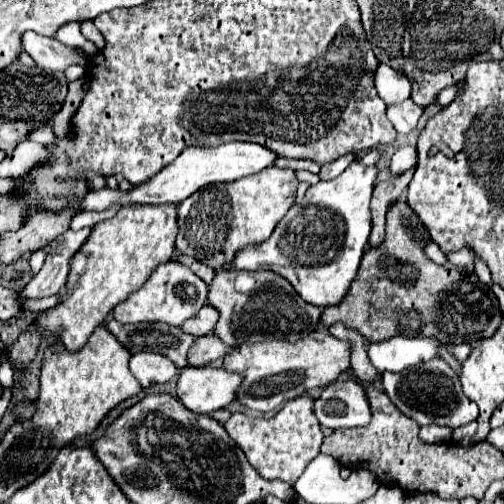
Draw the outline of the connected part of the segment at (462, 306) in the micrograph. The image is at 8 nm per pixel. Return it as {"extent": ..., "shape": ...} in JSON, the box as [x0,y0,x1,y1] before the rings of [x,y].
{"extent":[322,200,502,342],"shape":[[[396,200],[390,204],[386,214],[386,238],[380,246],[368,246],[364,250],[364,262],[360,264],[360,274],[356,282],[352,282],[352,290],[348,298],[340,302],[340,306],[332,306],[332,310],[324,310],[322,324],[328,328],[334,322],[344,322],[348,328],[358,330],[368,342],[388,340],[392,336],[436,336],[442,342],[470,342],[474,334],[494,334],[502,324],[502,312],[498,300],[490,286],[478,280],[474,270],[466,268],[444,268],[434,264],[424,254],[424,244],[430,242],[430,234],[426,226],[420,222],[416,212],[408,206],[406,200]]]}

